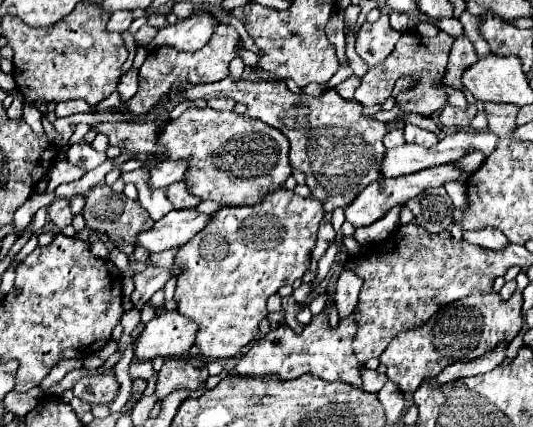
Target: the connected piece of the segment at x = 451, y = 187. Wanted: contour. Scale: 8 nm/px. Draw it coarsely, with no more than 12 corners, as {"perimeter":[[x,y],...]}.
{"perimeter":[[465,185],[443,187],[455,207],[465,207]]}

